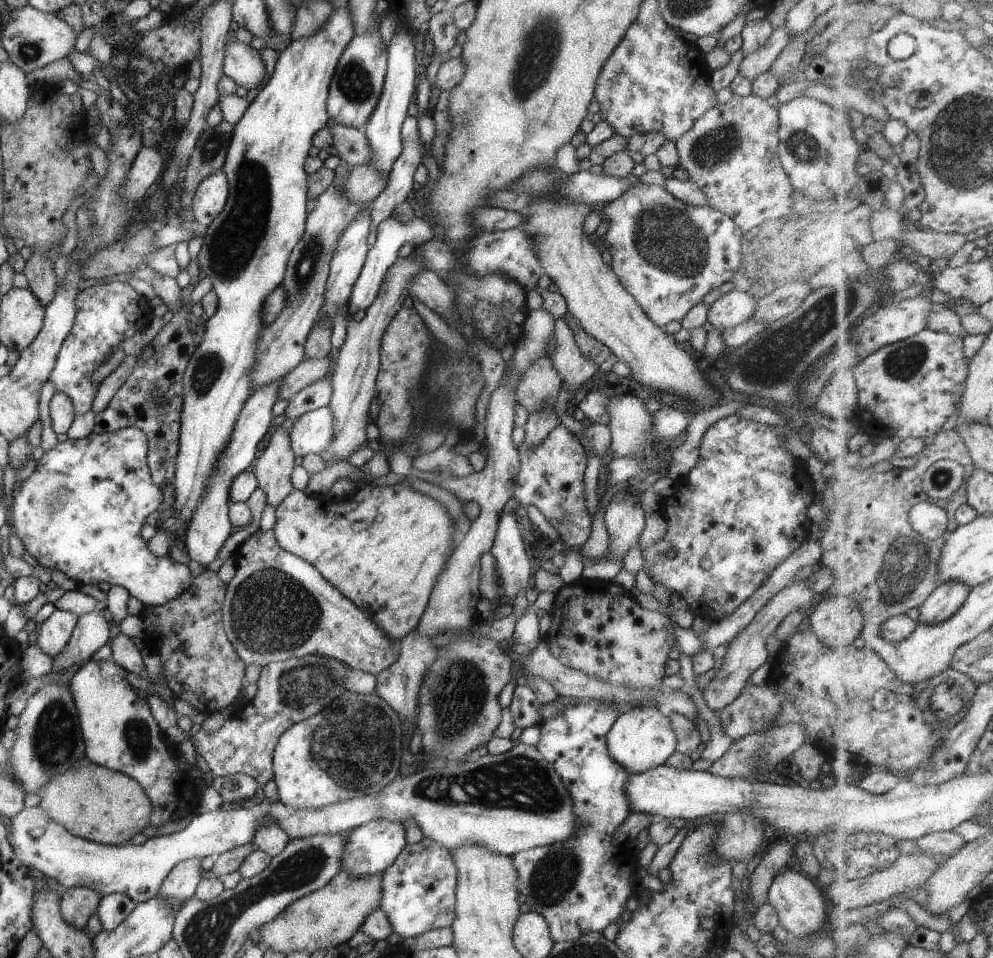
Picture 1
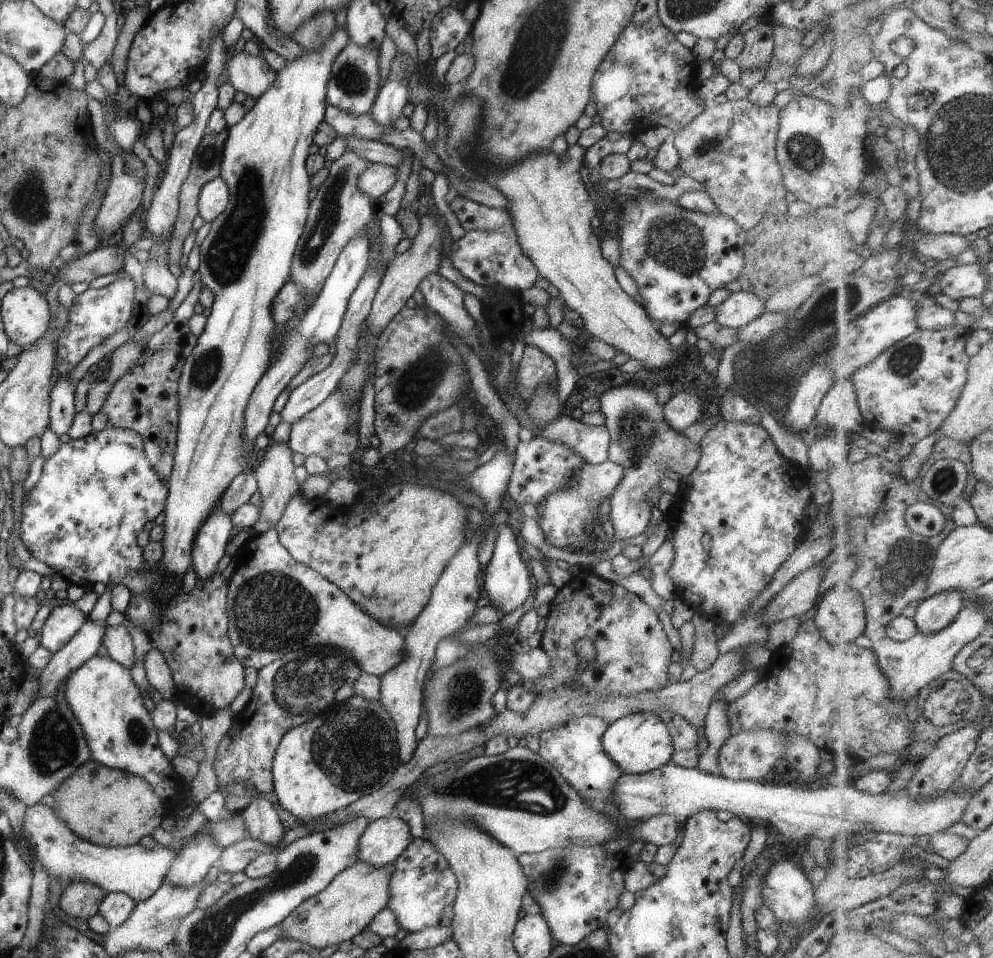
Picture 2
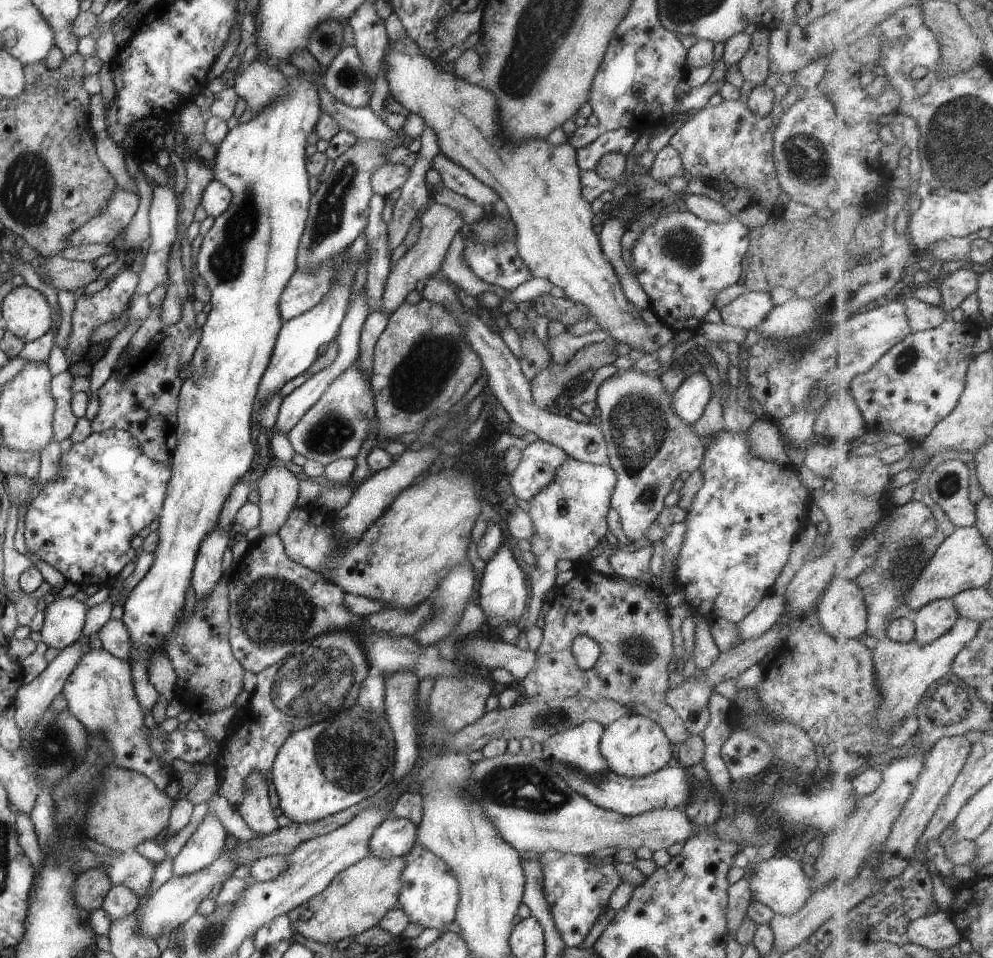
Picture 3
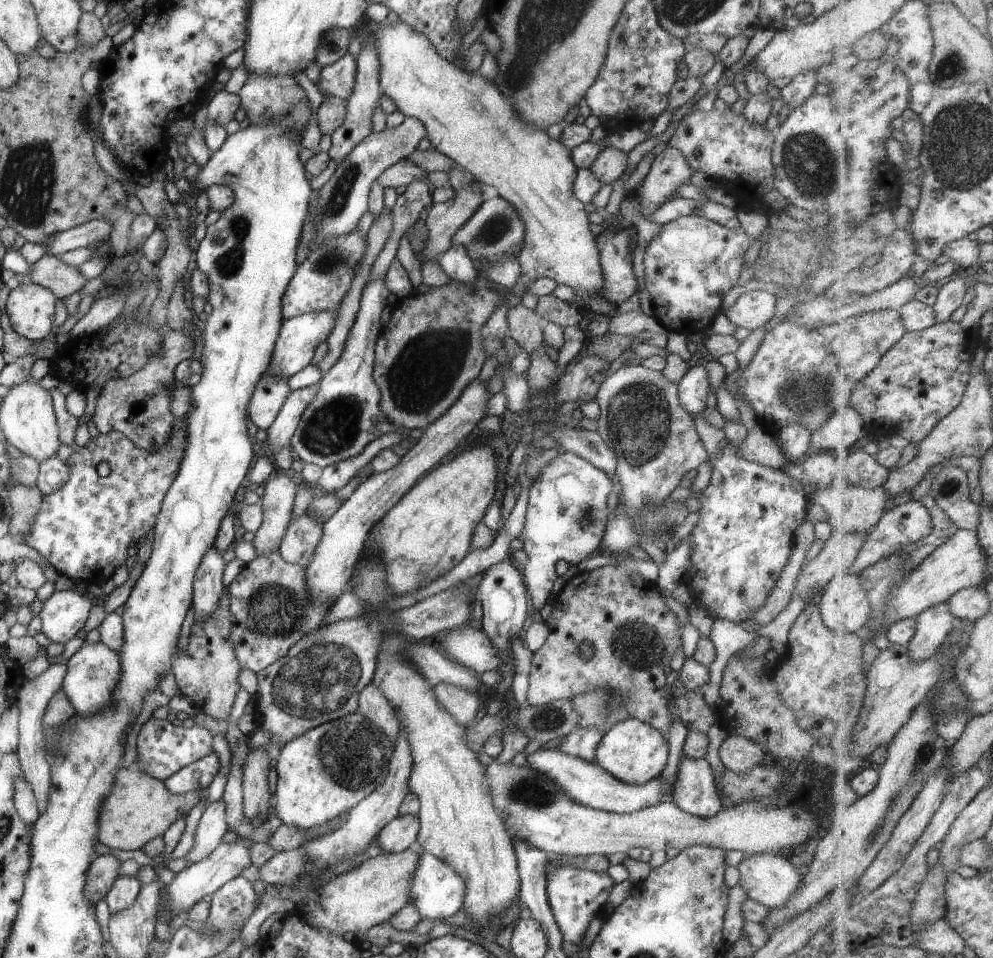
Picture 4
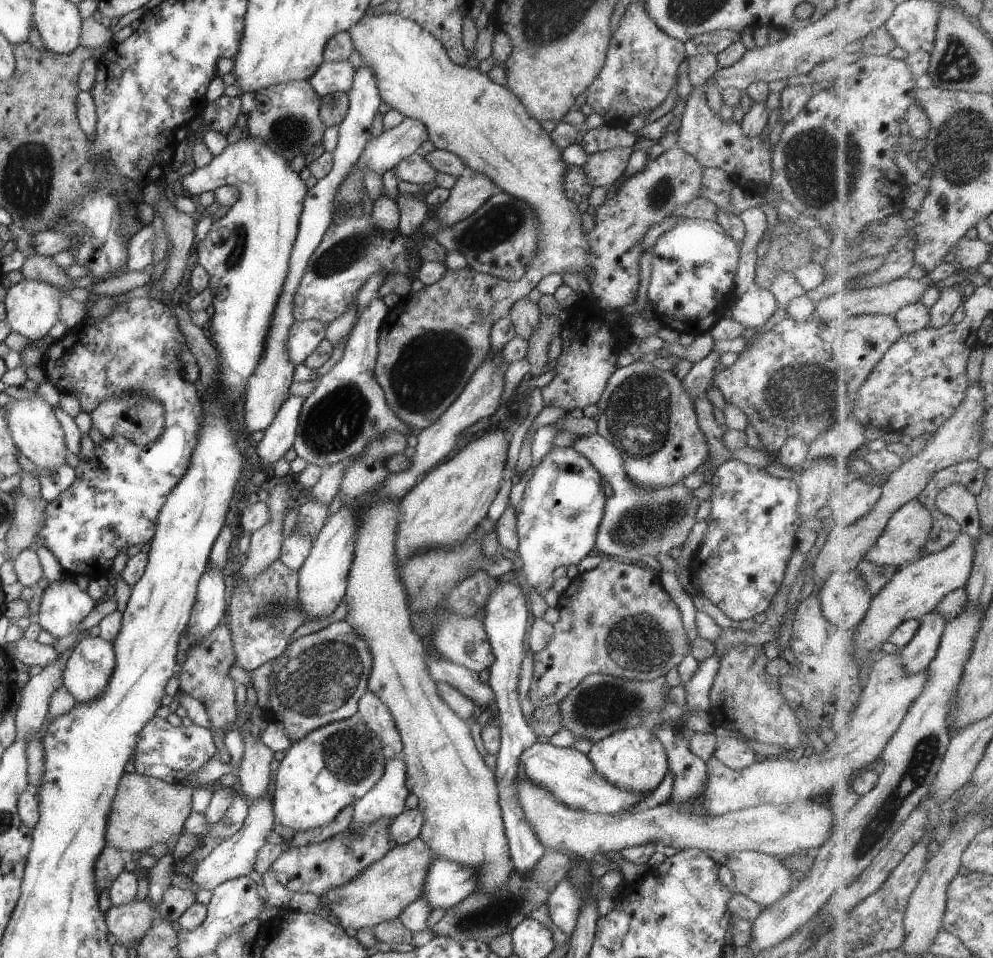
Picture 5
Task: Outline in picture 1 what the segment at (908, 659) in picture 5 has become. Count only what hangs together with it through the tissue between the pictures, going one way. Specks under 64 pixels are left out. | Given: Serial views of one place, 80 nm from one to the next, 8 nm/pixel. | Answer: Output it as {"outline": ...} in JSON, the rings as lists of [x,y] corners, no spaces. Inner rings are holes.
{"outline":[[[954,579],[951,582],[939,584],[920,607],[919,624],[949,621],[963,608],[972,592],[973,588],[969,585]]]}

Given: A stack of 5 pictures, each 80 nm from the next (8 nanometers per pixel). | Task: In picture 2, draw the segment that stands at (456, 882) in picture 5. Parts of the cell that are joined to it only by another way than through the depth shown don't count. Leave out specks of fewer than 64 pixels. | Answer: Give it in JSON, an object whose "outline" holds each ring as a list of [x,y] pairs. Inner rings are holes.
{"outline":[[[427,838],[412,839],[391,864],[387,888],[389,898],[384,908],[395,914],[397,928],[414,933],[427,927],[450,928],[456,894],[456,879],[452,868],[439,850]]]}

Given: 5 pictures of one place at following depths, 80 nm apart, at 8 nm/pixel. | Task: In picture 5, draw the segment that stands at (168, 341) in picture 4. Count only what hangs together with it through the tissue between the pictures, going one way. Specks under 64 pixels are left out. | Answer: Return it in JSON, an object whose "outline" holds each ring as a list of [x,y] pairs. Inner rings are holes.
{"outline":[[[131,393],[101,401],[91,412],[91,424],[104,437],[123,437],[134,445],[156,444],[161,434],[164,418],[163,407],[159,401],[152,401],[142,393]]]}

